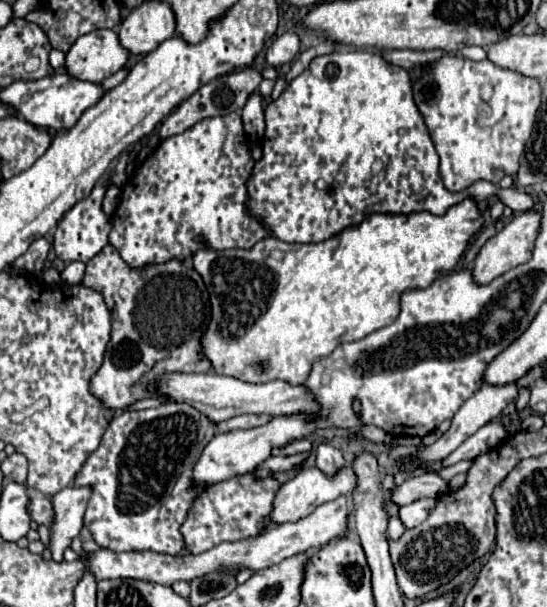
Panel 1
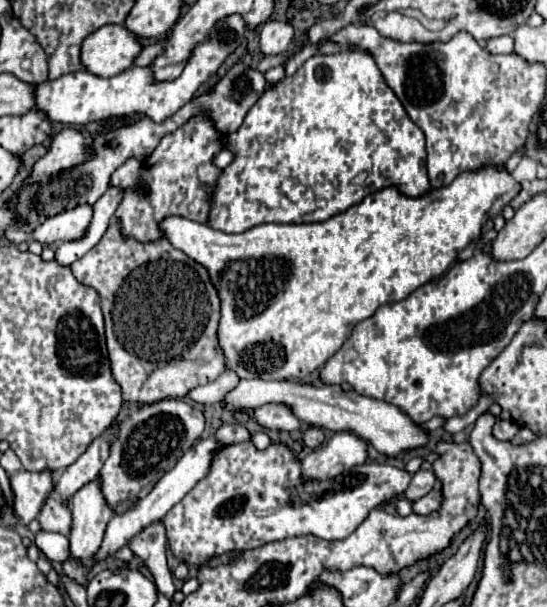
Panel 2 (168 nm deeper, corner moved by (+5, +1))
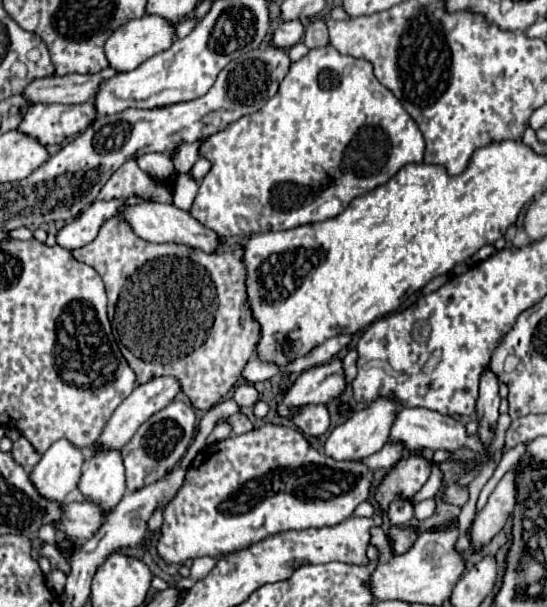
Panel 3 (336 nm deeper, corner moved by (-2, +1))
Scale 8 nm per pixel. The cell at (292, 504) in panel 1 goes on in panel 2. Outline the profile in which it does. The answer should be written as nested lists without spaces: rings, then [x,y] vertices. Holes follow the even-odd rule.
[[[348,431],[336,433],[328,443],[302,459],[302,481],[334,479],[338,473],[364,463],[366,457],[366,443],[358,435]]]

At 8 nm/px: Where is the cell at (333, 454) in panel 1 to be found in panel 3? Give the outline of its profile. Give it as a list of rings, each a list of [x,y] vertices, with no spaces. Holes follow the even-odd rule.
[[[305,405],[299,409],[297,415],[291,417],[291,421],[305,433],[319,437],[329,427],[329,411],[325,405]]]

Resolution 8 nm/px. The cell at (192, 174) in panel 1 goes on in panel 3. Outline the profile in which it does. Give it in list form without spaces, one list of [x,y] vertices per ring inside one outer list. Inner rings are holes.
[[[201,141],[185,143],[185,145],[179,147],[179,151],[177,151],[175,157],[173,157],[173,163],[175,163],[177,173],[187,173],[187,171],[191,171],[191,167],[195,165],[195,161],[199,159],[199,145],[201,145]]]

